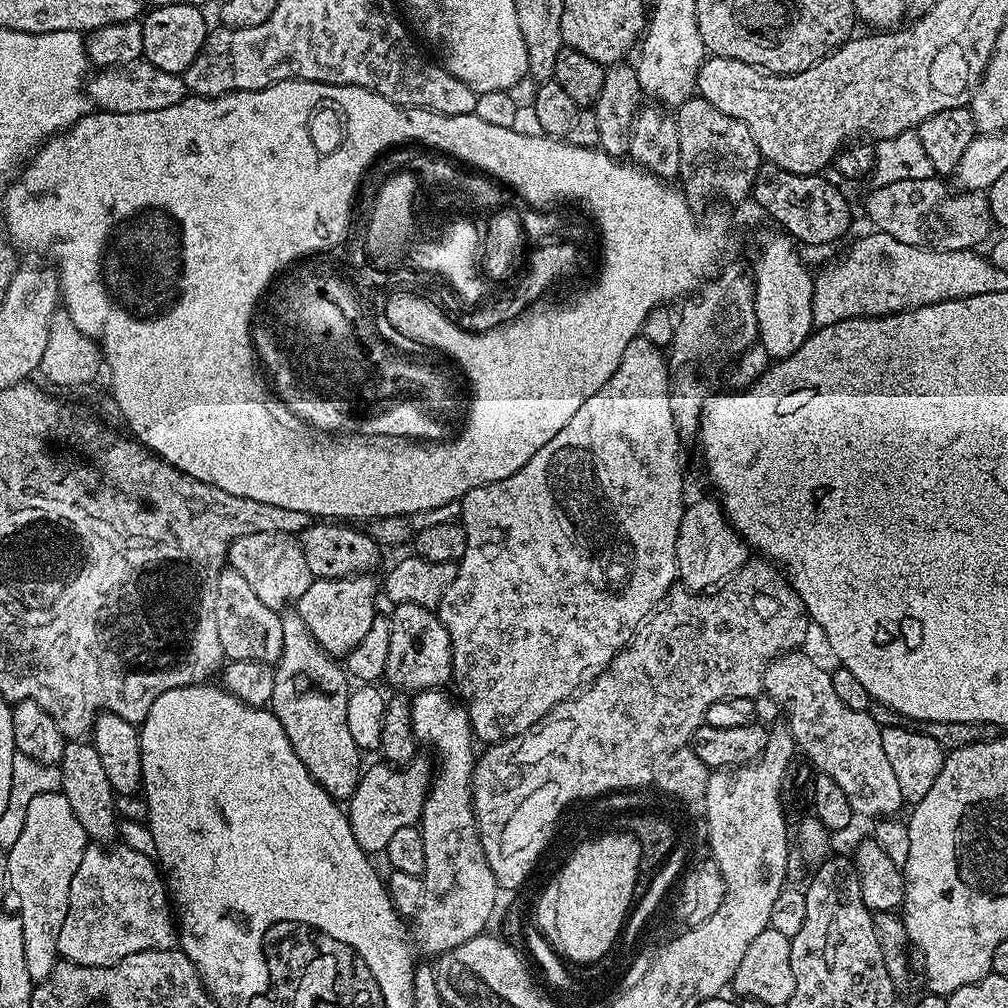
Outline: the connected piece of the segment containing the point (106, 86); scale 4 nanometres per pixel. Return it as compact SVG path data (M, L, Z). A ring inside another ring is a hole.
M133 62L119 68L102 68L86 84L86 95L97 109L118 114L142 114L146 110L166 110L189 95L181 74L158 70L147 62Z

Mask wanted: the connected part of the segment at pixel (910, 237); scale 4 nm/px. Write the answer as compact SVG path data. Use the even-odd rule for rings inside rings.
M935 175L927 176L921 180L903 180L902 182L890 182L889 184L876 184L873 192L864 200L864 212L872 219L871 227L877 232L885 232L890 234L890 238L898 238L898 242L906 242L906 246L918 246L919 248L934 248L937 252L953 252L954 250L962 250L963 248L975 249L976 244L980 244L988 236L988 231L993 231L992 215L990 214L990 206L988 198L984 192L965 192L963 190L953 190L947 188L943 184L943 179L937 178Z

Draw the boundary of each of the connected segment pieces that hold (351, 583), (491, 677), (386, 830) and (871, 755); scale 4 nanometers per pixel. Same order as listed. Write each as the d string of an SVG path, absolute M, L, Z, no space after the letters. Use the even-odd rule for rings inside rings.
M368 574L358 576L347 576L346 578L334 578L333 580L313 579L310 590L306 590L306 594L302 594L302 598L298 598L294 602L294 611L302 618L302 622L306 622L306 626L310 630L310 634L314 638L314 642L318 642L318 646L322 646L322 650L327 652L333 658L347 657L349 652L354 650L354 646L358 646L358 642L362 642L362 638L366 638L370 626L374 626L378 609L376 609L376 592L378 596L378 584L372 581L373 577Z
M641 334L632 339L630 346L626 346L626 354L622 354L622 362L618 362L618 370L610 374L602 390L598 390L598 394L590 394L590 398L578 406L574 418L570 418L570 422L566 422L566 426L562 426L562 430L558 430L558 434L554 434L554 438L550 438L550 442L546 442L546 446L542 446L542 450L538 450L538 454L534 454L522 470L510 478L502 478L502 482L470 490L459 501L459 519L466 530L466 550L464 557L458 561L454 582L450 582L446 594L440 597L438 615L450 634L452 680L460 691L459 699L468 710L475 739L485 740L485 745L491 746L530 730L551 708L568 699L585 682L595 680L610 661L628 647L648 617L661 607L673 587L671 584L677 583L676 547L686 507L684 468L680 465L682 437L671 416L665 353L660 353L646 336Z
M416 758L403 766L393 766L387 762L379 763L373 768L363 769L358 786L351 800L346 804L356 847L369 854L383 853L391 836L397 830L419 821L420 815L424 812L428 790L432 787L434 779L433 765L431 768L422 758Z
M795 652L792 664L774 664L764 672L764 692L777 702L784 713L789 732L796 740L797 747L810 758L823 775L832 777L847 795L849 809L856 815L882 818L895 815L904 806L904 799L895 779L894 770L883 749L880 722L876 722L867 711L853 710L835 693L831 673L825 670L809 653Z

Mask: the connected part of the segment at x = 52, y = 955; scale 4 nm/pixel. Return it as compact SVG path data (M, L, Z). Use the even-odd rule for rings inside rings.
M63 791L38 794L38 798L26 806L22 834L18 834L18 842L7 849L6 859L7 883L12 884L20 899L18 915L22 922L26 970L30 970L33 982L44 981L58 962L58 930L62 930L62 922L66 922L70 881L82 862L82 854L89 847L86 830L82 830L82 822L78 822Z

